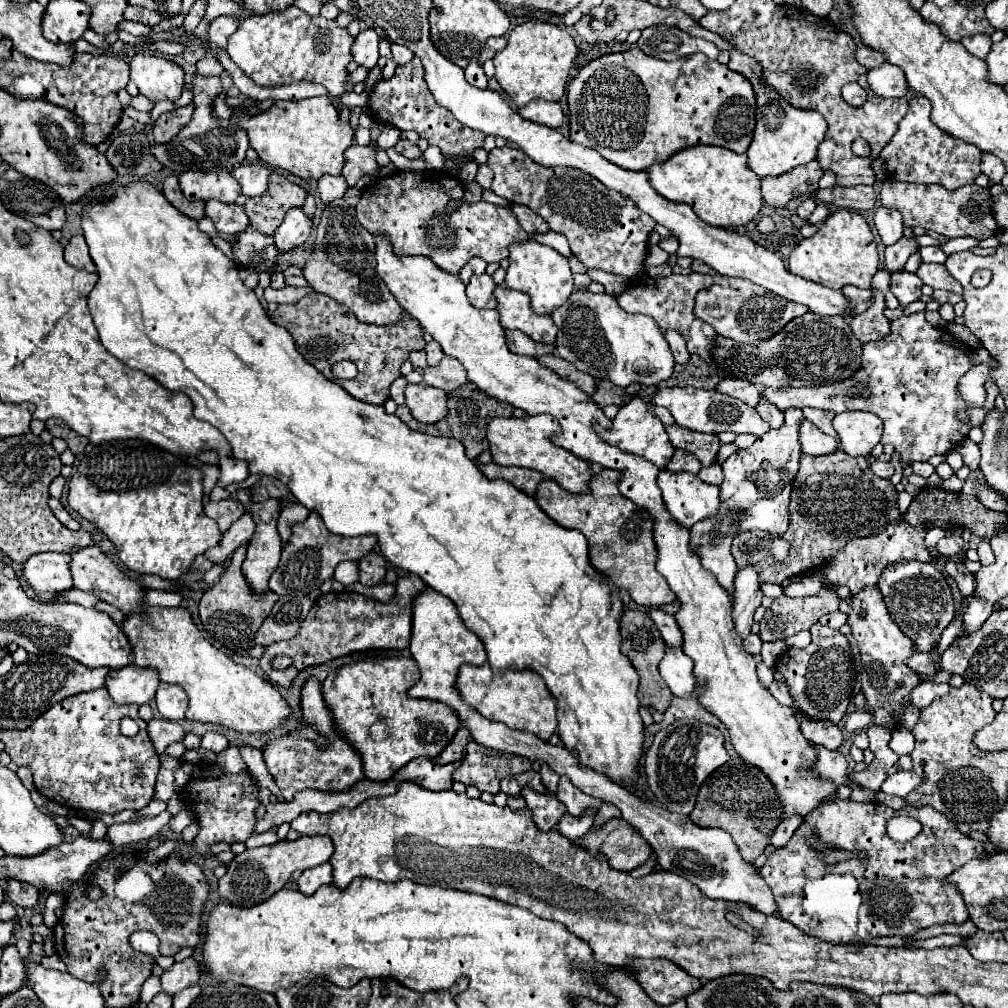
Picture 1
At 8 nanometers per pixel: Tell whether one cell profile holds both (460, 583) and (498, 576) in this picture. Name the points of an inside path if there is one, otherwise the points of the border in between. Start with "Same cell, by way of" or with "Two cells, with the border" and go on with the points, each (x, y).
Same cell, by way of (479, 584)

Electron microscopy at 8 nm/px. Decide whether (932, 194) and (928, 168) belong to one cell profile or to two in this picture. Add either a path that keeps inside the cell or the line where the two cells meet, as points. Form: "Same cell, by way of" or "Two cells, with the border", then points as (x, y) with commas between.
Two cells, with the border (889, 179), (917, 185), (939, 184), (949, 191), (956, 191), (958, 188), (974, 185), (975, 183)

